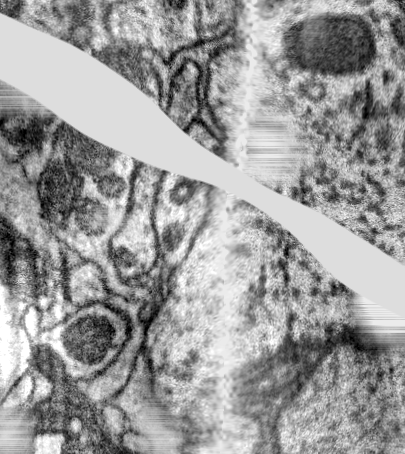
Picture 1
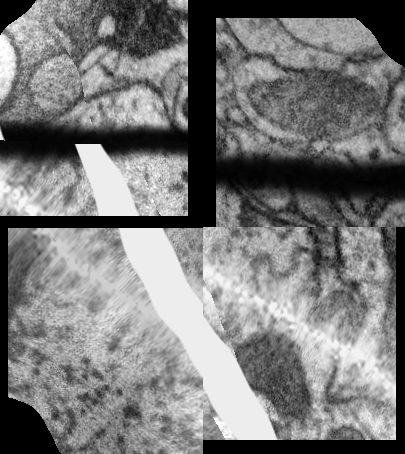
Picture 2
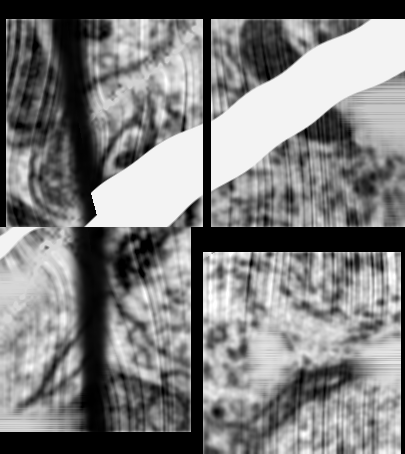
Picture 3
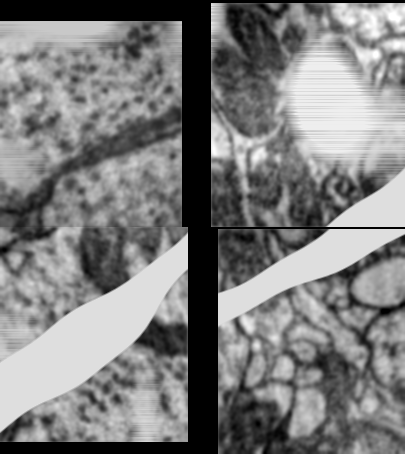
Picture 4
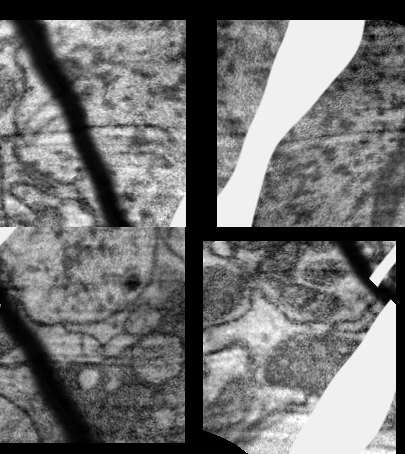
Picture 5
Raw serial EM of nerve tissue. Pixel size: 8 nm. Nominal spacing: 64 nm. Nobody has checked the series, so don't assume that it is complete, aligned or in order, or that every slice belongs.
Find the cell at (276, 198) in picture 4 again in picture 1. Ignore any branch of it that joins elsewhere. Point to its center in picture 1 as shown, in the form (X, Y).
(87, 189)

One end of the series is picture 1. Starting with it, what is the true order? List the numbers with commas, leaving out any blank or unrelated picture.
1, 3, 5, 2, 4

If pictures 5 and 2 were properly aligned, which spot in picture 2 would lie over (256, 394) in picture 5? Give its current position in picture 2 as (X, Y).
(401, 79)

